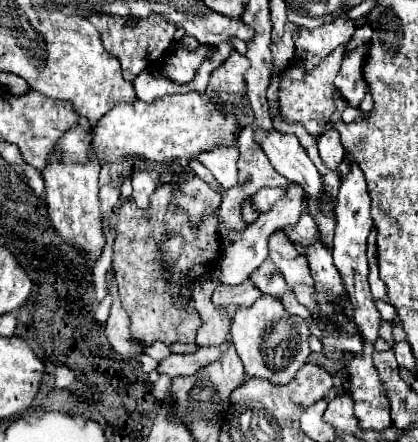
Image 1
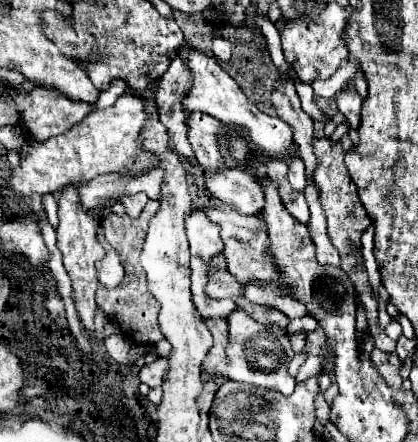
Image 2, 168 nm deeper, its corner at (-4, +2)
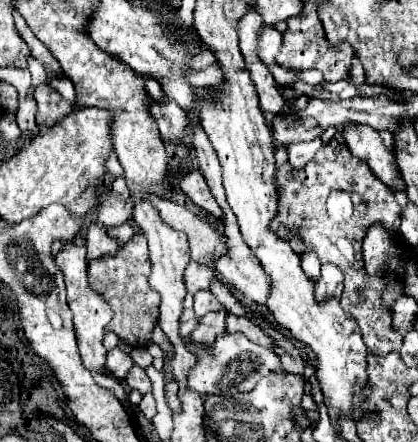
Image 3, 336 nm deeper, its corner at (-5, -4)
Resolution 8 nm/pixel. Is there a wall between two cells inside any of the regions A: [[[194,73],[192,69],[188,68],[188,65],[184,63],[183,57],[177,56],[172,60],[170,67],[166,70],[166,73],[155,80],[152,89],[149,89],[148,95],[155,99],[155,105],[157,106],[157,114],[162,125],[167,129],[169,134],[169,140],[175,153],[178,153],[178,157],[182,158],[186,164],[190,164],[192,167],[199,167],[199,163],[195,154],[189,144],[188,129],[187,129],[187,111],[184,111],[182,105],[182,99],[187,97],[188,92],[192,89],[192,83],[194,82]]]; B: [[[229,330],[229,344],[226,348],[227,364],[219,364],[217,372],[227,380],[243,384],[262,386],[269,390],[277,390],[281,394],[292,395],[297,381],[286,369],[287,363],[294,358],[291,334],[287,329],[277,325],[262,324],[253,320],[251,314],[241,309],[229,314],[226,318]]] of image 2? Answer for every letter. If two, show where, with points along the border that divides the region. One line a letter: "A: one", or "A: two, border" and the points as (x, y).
A: one
B: one

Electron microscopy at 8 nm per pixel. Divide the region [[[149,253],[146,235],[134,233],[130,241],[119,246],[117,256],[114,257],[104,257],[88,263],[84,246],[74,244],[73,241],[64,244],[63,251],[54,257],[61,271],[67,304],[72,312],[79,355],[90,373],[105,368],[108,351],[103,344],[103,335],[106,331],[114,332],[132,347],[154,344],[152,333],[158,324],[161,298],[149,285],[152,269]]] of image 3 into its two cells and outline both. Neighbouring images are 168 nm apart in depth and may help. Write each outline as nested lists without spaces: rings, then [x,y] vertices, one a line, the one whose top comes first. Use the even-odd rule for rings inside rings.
[[[144,233],[133,235],[130,241],[120,245],[117,256],[104,257],[88,263],[88,282],[91,289],[109,304],[113,318],[106,331],[114,332],[119,339],[132,347],[146,347],[154,344],[152,333],[158,324],[161,298],[149,285],[151,263],[148,243]]]
[[[73,241],[64,244],[63,251],[55,257],[55,264],[61,271],[65,285],[66,300],[72,312],[74,332],[78,338],[79,355],[83,365],[90,373],[103,370],[106,365],[108,351],[103,344],[106,327],[113,318],[113,310],[101,295],[90,288],[88,282],[88,262],[84,246],[74,244]]]

